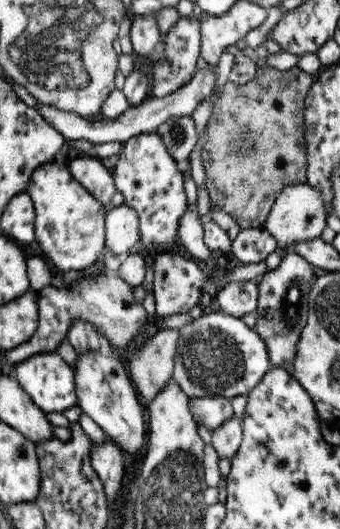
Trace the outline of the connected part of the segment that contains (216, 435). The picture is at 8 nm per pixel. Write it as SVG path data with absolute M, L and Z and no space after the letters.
M232 415L219 427L209 431L212 449L217 453L217 458L230 460L235 456L242 441L242 424Z

